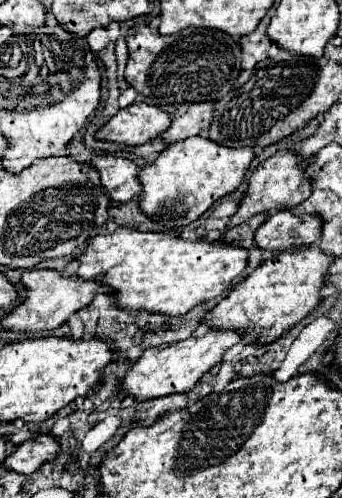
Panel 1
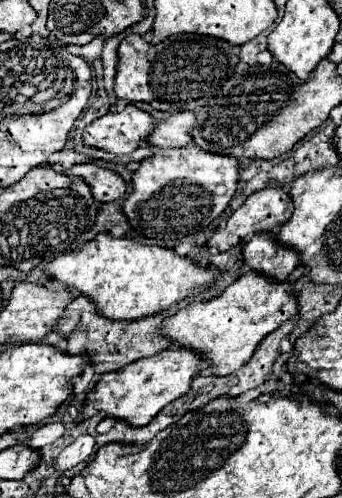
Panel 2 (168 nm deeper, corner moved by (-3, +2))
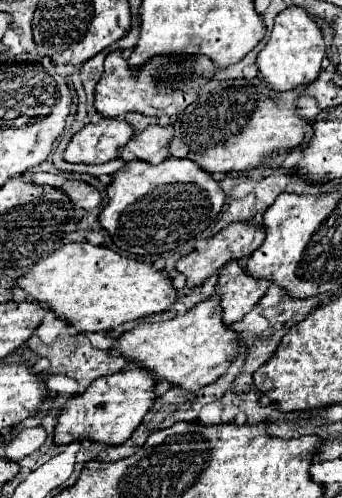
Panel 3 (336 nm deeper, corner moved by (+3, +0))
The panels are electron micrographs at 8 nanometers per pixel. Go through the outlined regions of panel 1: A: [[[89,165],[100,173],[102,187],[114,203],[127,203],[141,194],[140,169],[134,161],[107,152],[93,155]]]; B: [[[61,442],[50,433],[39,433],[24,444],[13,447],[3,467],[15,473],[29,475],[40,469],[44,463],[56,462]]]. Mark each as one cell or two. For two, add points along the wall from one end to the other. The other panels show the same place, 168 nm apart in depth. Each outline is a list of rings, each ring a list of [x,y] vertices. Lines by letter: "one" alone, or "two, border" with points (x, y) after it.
A: one
B: one

